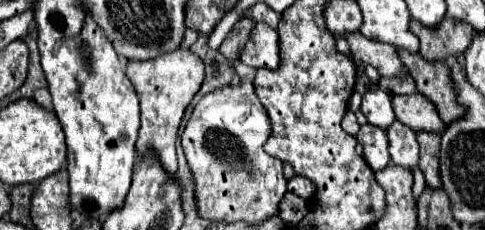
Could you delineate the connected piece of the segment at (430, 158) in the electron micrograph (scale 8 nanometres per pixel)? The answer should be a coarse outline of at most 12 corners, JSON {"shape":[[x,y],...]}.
{"shape":[[421,130],[419,168],[431,188],[441,188],[441,134]]}

